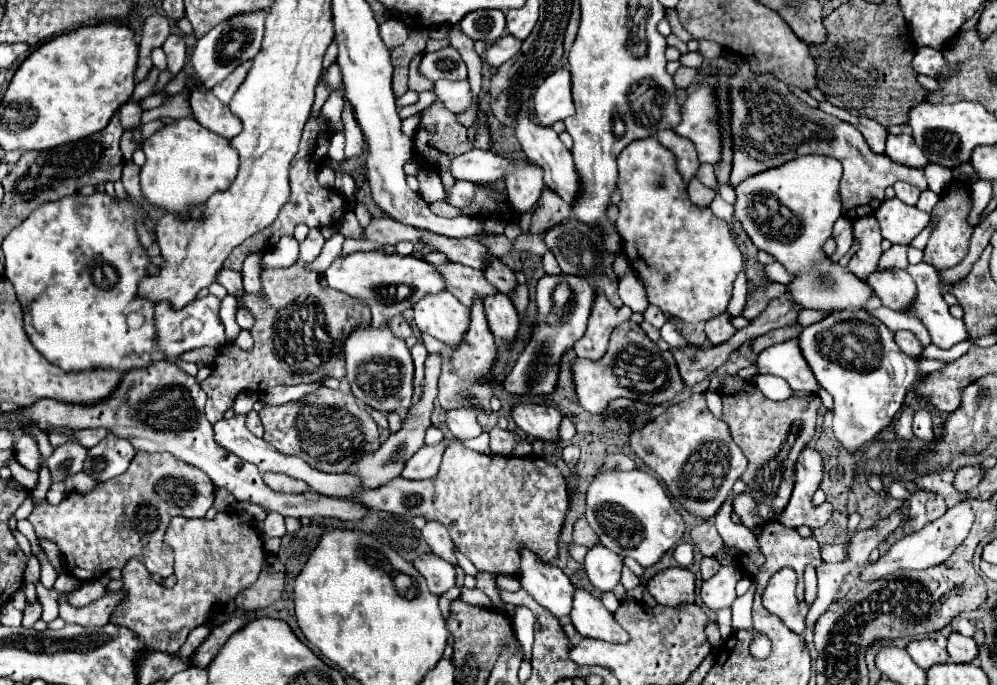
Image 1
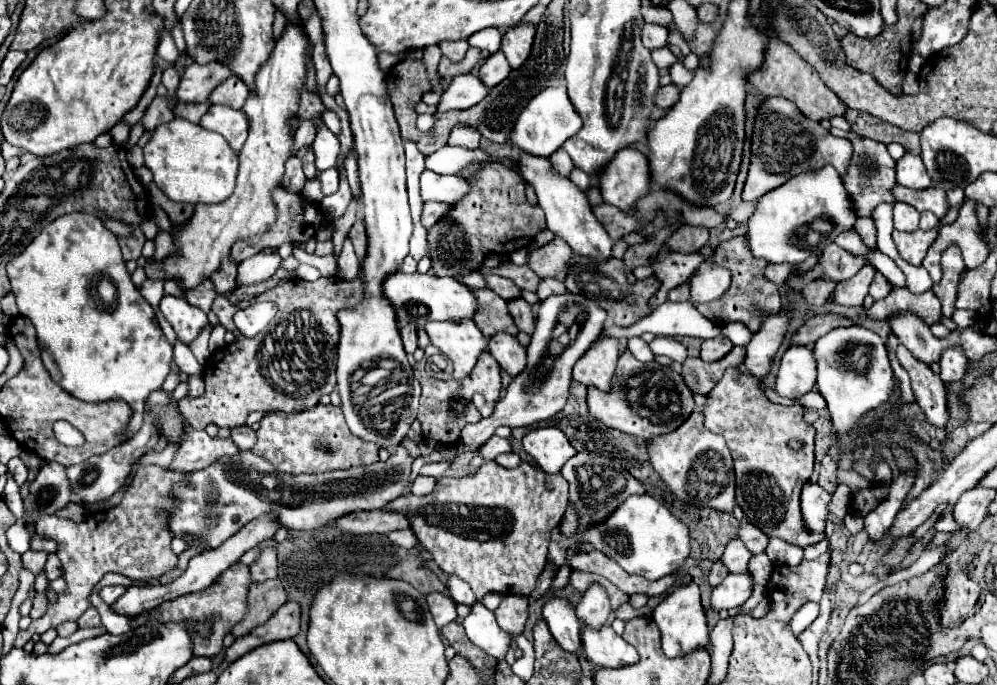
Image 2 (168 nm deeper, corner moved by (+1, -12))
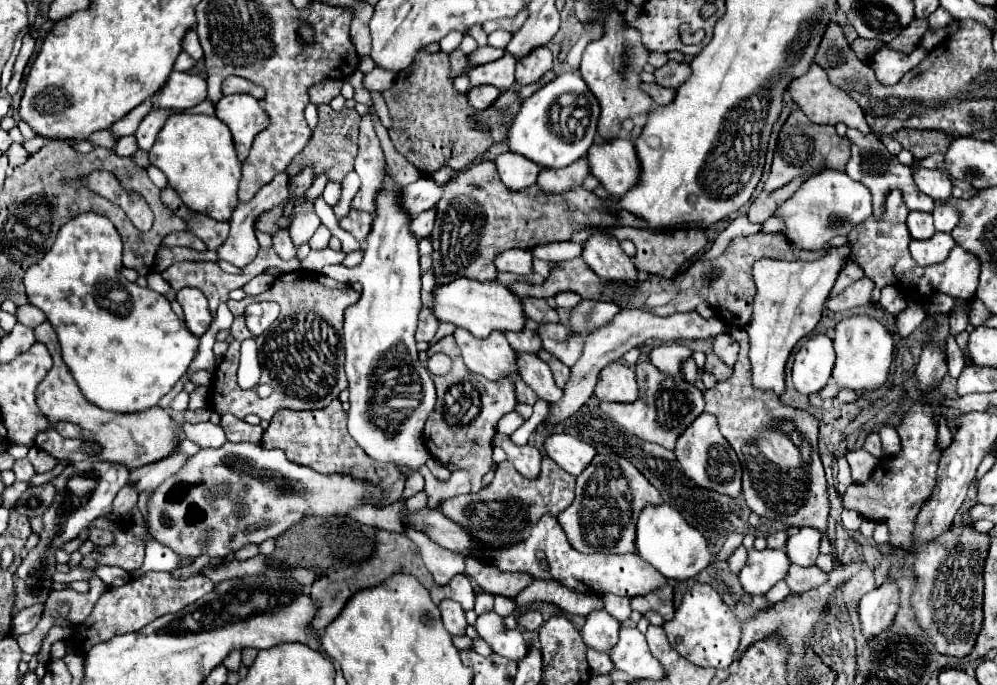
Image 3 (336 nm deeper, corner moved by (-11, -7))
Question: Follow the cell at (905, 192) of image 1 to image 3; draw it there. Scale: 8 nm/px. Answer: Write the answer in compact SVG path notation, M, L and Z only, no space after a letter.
M910 211L906 225L914 239L930 239L930 235L936 233L932 223L932 213L926 213L926 211Z

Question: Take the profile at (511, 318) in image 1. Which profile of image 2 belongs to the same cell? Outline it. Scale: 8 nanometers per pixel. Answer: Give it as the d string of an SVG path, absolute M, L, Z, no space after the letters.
M496 334L488 340L490 354L496 358L502 370L510 376L518 376L526 368L526 350L510 334Z

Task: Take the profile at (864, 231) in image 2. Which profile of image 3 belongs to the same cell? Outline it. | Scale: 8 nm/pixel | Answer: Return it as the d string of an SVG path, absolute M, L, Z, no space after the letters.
M892 191L888 195L888 209L886 215L876 221L874 217L868 217L860 225L856 225L848 239L850 239L850 259L864 269L866 277L870 277L876 287L884 287L886 283L900 285L903 294L908 299L914 299L918 303L928 303L938 292L948 293L950 297L962 297L970 301L978 287L980 277L980 259L978 255L966 251L964 247L956 245L952 247L946 261L931 266L920 267L914 263L908 251L908 227L906 227L906 215L908 207L902 203L900 191Z

